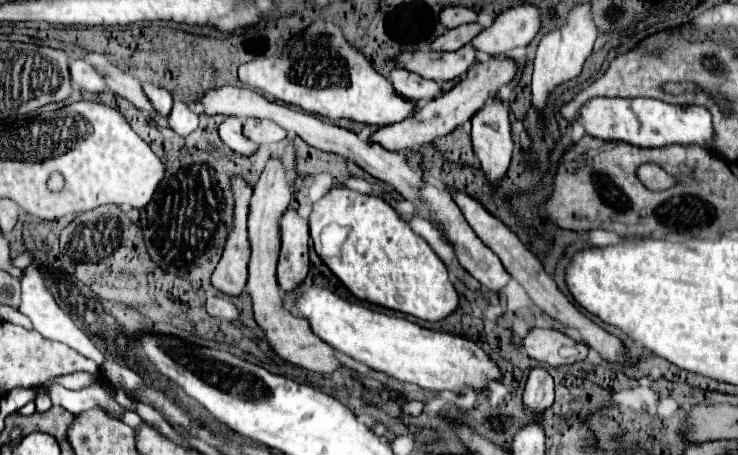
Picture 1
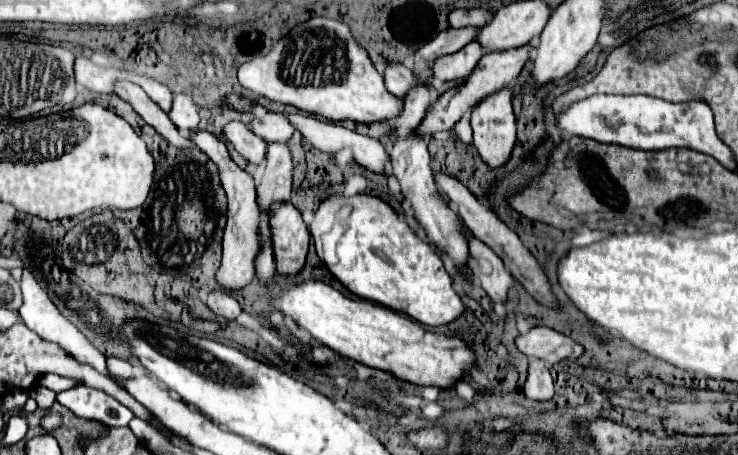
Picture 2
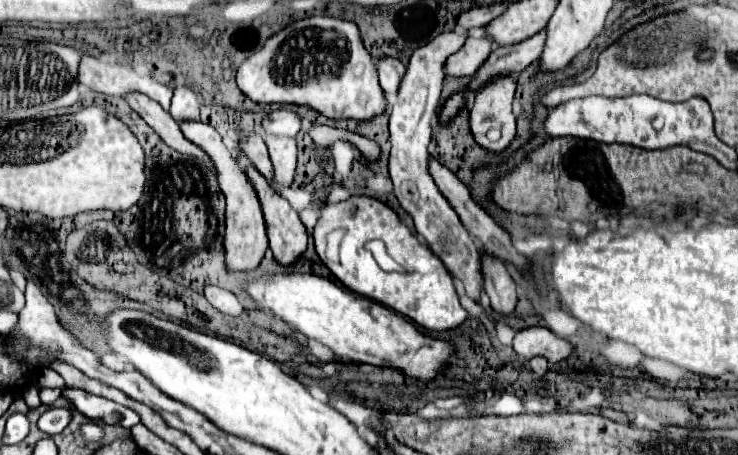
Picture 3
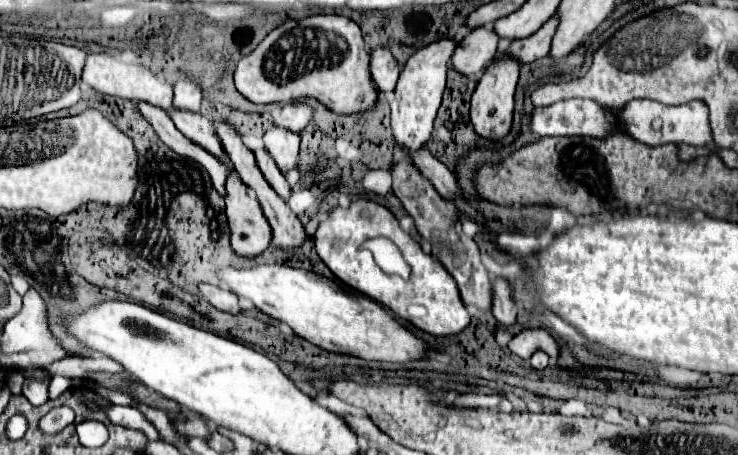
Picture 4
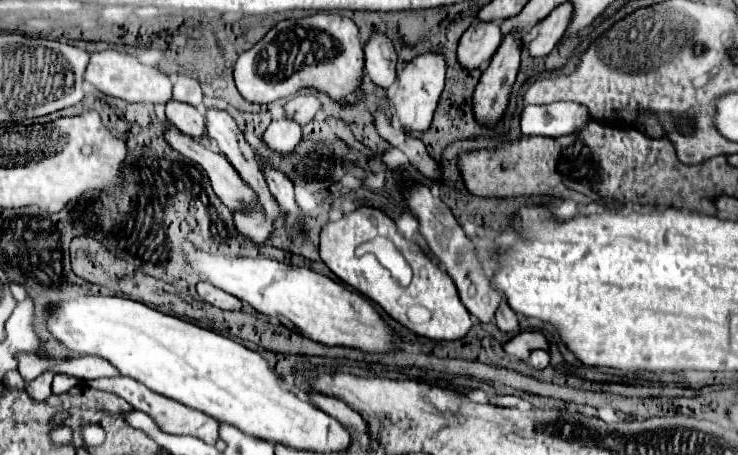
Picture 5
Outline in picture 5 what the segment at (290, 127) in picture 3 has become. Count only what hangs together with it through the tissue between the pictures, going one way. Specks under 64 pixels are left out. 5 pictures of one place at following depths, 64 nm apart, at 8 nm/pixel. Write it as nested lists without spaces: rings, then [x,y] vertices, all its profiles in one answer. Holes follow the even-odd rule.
[[[312,88],[300,90],[300,92],[298,92],[296,96],[292,96],[292,98],[288,100],[288,104],[284,106],[286,114],[288,114],[290,118],[294,118],[300,126],[308,124],[320,108],[322,108],[322,104],[320,104],[320,100],[318,100],[318,92],[312,90]]]

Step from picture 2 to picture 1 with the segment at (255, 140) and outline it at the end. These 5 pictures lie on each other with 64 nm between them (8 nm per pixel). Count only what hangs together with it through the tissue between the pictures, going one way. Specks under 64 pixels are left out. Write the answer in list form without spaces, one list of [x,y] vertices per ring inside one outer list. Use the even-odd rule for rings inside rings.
[[[226,118],[220,128],[220,138],[226,146],[230,146],[234,152],[242,154],[242,156],[252,156],[258,152],[258,144],[252,144],[252,140],[244,140],[244,132],[242,132],[242,120],[240,118]]]

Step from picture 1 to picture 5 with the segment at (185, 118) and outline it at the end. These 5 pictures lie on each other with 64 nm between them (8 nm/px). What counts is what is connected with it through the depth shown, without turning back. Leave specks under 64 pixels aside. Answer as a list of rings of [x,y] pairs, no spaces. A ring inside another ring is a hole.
[[[178,74],[174,80],[174,100],[186,102],[192,106],[202,104],[202,88],[196,78],[190,78],[186,74]]]

